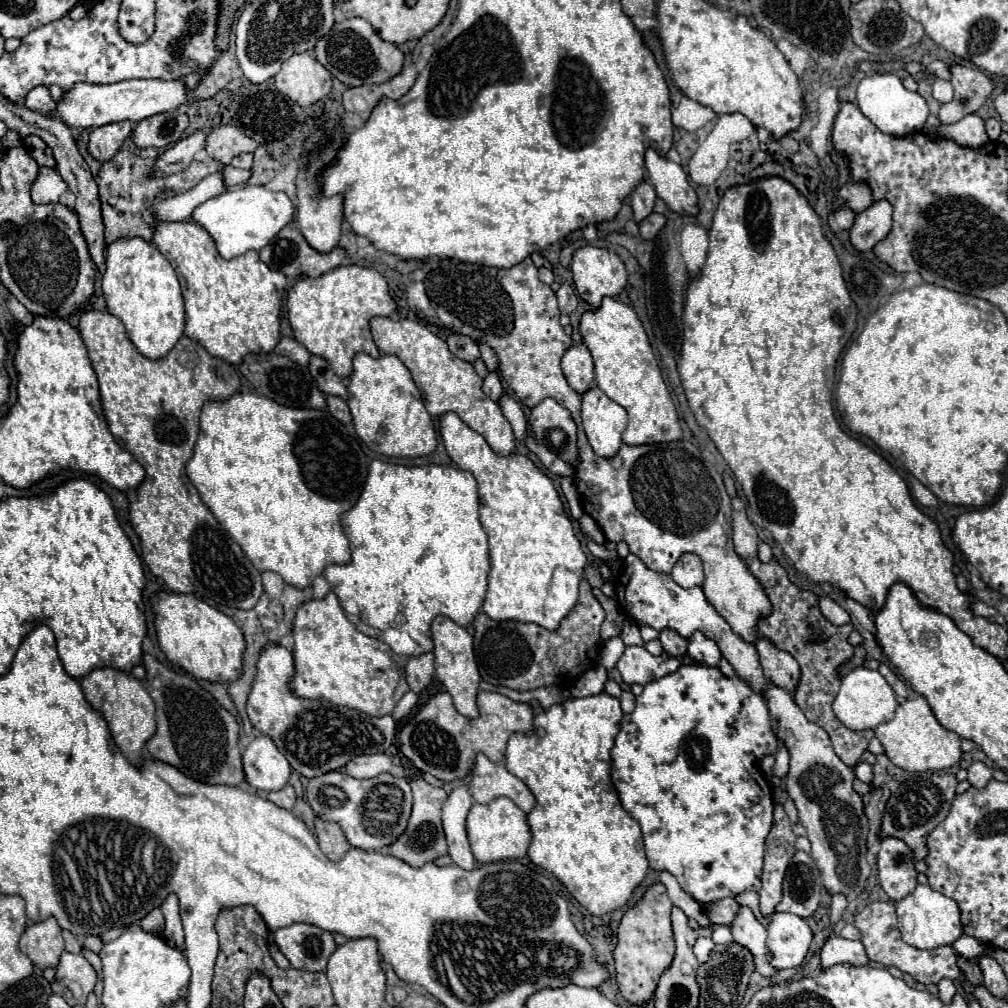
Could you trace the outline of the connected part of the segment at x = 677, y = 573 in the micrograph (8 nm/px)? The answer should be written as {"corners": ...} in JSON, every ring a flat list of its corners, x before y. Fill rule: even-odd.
{"corners":[[683,554,673,572,671,572,673,580,683,586,683,588,691,588,691,586,701,586,705,576,703,576,703,564,701,564,701,558,697,554]]}

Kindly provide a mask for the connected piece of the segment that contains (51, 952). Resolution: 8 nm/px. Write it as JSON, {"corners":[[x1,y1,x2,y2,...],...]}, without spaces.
{"corners":[[49,918,27,926,19,940,19,948,37,968,55,968,63,952,63,936,57,920]]}

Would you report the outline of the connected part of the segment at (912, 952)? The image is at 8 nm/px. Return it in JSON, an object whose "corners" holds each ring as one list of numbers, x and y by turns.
{"corners":[[871,902,867,904,853,922,861,934,863,934,863,944,867,950,869,960,875,960,877,964,883,966,897,966,901,972,911,974,917,982,921,984,937,984,941,978,951,978,951,980,961,980,961,970,957,966,957,958,951,946,939,946,933,950,919,950,903,942,899,926,897,926,897,914,895,914,895,904,889,902]]}

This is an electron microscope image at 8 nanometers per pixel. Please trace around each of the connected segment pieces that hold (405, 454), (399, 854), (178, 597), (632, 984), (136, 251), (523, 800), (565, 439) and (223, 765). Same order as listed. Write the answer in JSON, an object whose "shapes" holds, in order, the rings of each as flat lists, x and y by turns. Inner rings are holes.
{"shapes":[[[359,352,353,358,353,374,351,374,351,384,349,384,347,404,349,404,351,414,353,414,353,424,355,424,357,436,373,452,379,452,379,454,391,456,391,458,417,458,417,456,431,454,437,446,437,434,435,434,431,416,425,410,421,392,415,386,413,378,411,378,411,372,407,370,407,366,397,356,381,354,379,358,371,358,369,354]],[[415,778,411,782,411,790,413,790,413,810,411,810,409,824,407,824,405,832,393,844,389,844,385,850,391,856,407,862,409,866,419,868,419,866,433,862,435,858,447,854,447,840,443,834,443,828,441,828,441,806,447,800,447,792,443,788,435,788,435,786,427,784,423,778]],[[161,592,153,598,153,612,159,646,171,664,183,668,195,678,217,684,229,684,241,678,245,640,239,626,229,616,193,594,171,592]],[[653,884,641,902,637,902,621,920,617,930,617,948,615,948,615,970,617,970,617,984,625,1000,633,1004,647,1002,655,988,661,972,671,964,675,954,673,930,671,930,671,900,665,892,663,884]],[[141,238,117,240,117,244,107,246,105,260,103,298,107,312,125,324,129,340,145,358,165,358,185,330,183,296,173,266,153,244]],[[485,754,477,756,477,762,473,766,473,780,471,780,471,796,474,804,489,804,495,798,507,796,511,798,523,812,531,812,535,806,533,792,513,776,505,764,491,762]],[[545,398,531,410,529,426,533,438,539,440,547,450,557,454,571,468,579,466,577,426,567,408,557,404,553,398]],[[149,654,143,656,143,666,147,670,147,692,157,706,157,732,145,746,149,756,205,784,243,786,245,774,237,746,239,724,235,716,217,704,193,676,175,672],[233,768,237,768,237,772,233,772]]]}

